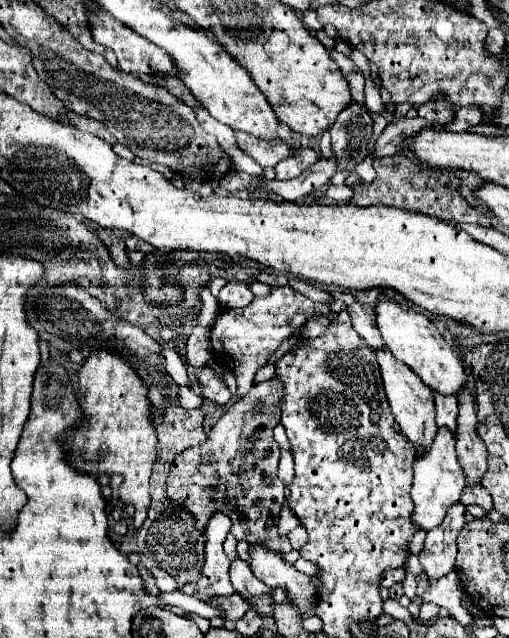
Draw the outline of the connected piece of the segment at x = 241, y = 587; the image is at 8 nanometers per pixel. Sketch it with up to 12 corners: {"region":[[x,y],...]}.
{"region":[[231,560],[231,582],[261,616],[273,614],[271,588],[257,580],[249,564]]}

